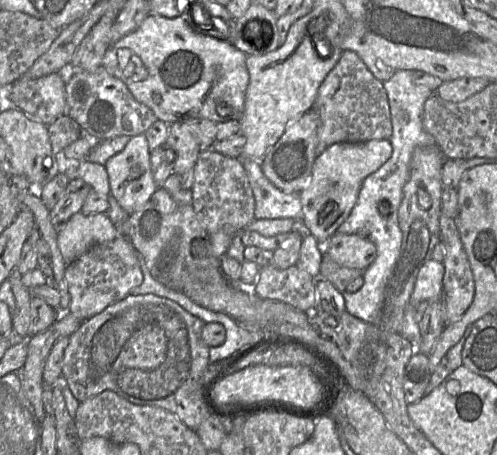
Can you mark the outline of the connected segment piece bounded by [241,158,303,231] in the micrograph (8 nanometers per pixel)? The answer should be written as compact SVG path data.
M241 158L249 184L255 198L255 219L281 219L289 218L296 222L296 229L303 231L303 212L300 193L285 193L274 186L264 175L261 162L250 158Z

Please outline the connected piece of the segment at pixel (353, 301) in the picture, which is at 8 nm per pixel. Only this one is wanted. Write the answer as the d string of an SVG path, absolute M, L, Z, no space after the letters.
M410 70L397 71L389 80L383 82L383 84L387 93L391 114L392 134L389 140L392 145L392 154L379 169L364 179L351 213L336 231L337 234L356 234L359 229L367 229L370 234L370 241L374 243L377 249L375 260L363 271L364 282L362 287L355 293L342 292L347 312L366 323L373 323L377 319L377 315L383 304L387 280L399 256L402 232L398 223L398 209L403 198L403 187L410 177L410 165L413 153L418 147L436 144L434 137L425 131L423 127L424 104L434 92L426 86L415 84L413 81L413 71Z

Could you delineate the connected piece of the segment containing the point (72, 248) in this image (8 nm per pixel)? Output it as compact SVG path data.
M106 212L74 214L58 233L58 246L66 264L77 259L91 246L115 240L120 235Z

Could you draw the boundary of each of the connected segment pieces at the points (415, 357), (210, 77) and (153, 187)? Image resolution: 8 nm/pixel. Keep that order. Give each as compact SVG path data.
M414 353L405 368L403 379L404 398L407 404L416 403L425 396L431 374L428 355Z
M149 14L135 31L110 45L102 59L101 67L125 82L134 98L148 106L158 120L169 125L193 118L220 123L229 120L239 121L244 113L249 83L247 57L247 54L229 40L195 30L183 17L167 18Z
M146 134L130 137L126 147L105 164L110 183L110 196L129 214L139 211L159 188L151 169L151 150Z

